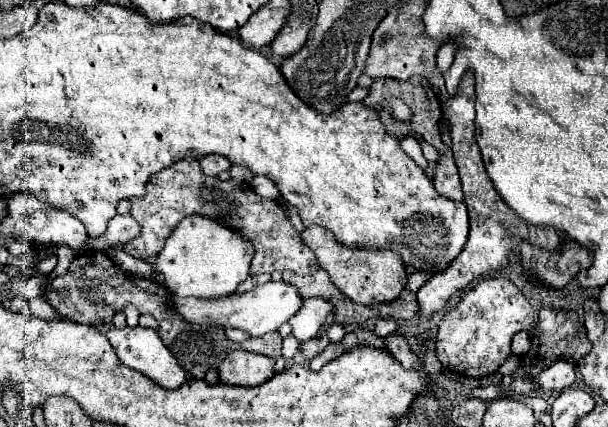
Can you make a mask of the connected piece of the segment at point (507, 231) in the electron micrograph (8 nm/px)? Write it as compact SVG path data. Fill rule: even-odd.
M471 71L466 72L459 85L457 96L451 98L444 111L448 117L450 136L453 138L453 156L459 168L459 176L463 182L463 194L465 194L465 206L469 210L469 238L455 262L439 274L435 274L427 284L423 284L417 292L417 306L419 314L423 318L431 318L435 312L443 310L455 294L459 294L465 286L469 286L473 280L477 280L481 274L489 270L503 270L509 266L513 258L519 254L515 252L521 242L529 242L543 250L557 250L561 244L559 234L553 228L533 228L527 222L523 222L519 216L513 214L513 210L501 200L501 196L495 192L493 182L489 180L483 160L479 156L479 146L475 142L475 80Z

